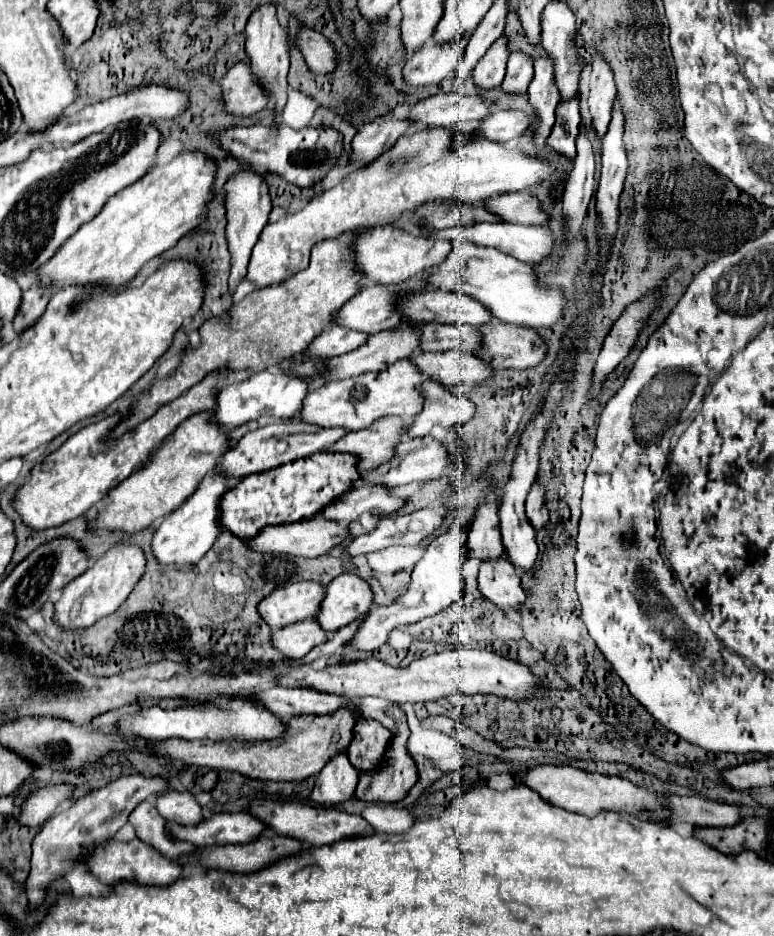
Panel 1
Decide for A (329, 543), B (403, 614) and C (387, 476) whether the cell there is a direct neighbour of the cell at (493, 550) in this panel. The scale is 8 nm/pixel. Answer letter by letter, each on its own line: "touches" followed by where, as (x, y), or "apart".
A: apart
B: touches (466, 545)
C: apart

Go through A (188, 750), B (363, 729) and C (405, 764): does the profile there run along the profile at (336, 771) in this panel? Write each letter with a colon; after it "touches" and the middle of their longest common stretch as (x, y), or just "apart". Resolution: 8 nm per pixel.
A: touches (329, 761)
B: touches (351, 763)
C: touches (357, 784)

